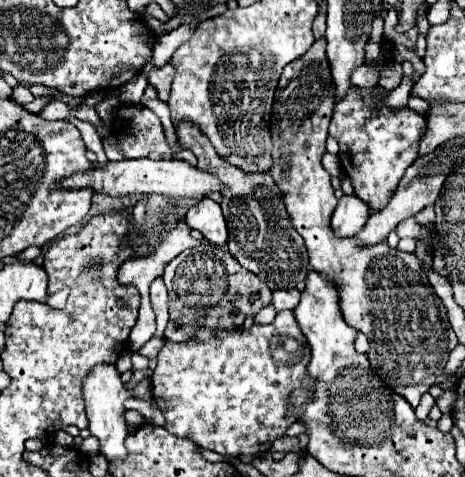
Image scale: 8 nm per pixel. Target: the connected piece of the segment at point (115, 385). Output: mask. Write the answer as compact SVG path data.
M98 363L92 367L90 373L84 377L84 401L86 401L86 415L90 421L90 433L100 441L100 453L106 459L124 459L126 447L126 419L124 419L124 401L130 397L128 389L124 387L120 373L114 363Z

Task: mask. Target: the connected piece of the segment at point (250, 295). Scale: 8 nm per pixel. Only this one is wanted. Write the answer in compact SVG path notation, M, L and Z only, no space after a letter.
M194 247L182 251L176 259L172 259L164 269L164 283L168 287L168 311L170 321L166 325L164 337L170 341L186 341L196 327L210 327L210 329L232 329L244 323L248 315L256 315L262 307L270 305L272 291L262 283L256 275L250 275L228 251L222 251L218 247Z

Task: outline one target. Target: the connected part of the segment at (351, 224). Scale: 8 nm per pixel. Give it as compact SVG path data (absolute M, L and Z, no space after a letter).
M344 195L332 215L332 229L338 237L350 237L362 231L366 219L370 217L370 207L356 195Z

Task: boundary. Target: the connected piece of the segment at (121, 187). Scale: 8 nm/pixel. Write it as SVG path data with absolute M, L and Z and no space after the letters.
M122 159L122 161L108 161L104 167L92 167L88 171L74 173L58 183L62 189L92 189L94 193L104 193L110 197L126 197L132 193L160 193L170 199L180 197L206 197L210 191L220 191L218 179L214 175L198 171L196 167L188 165L186 161L176 159Z

